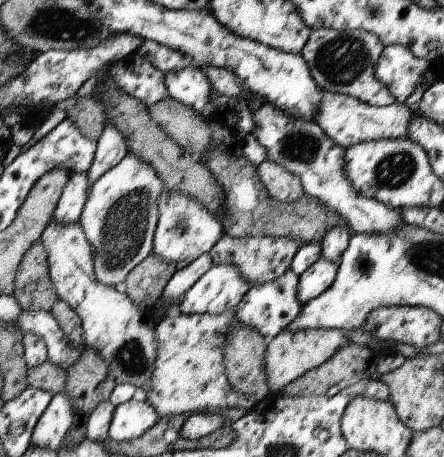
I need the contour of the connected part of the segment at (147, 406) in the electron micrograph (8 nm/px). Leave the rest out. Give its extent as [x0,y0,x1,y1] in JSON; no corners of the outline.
[108,398,159,441]

